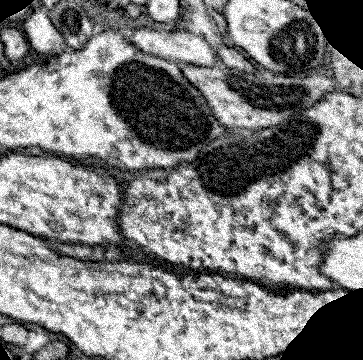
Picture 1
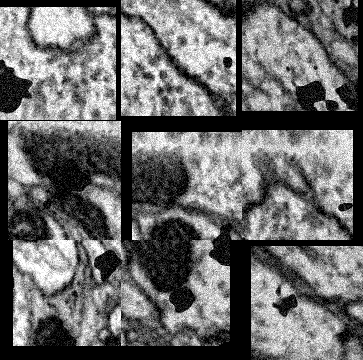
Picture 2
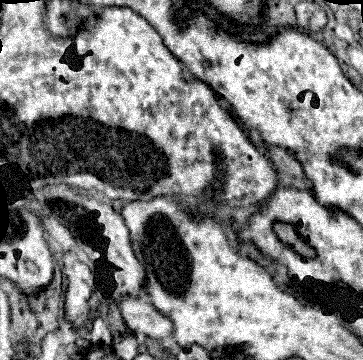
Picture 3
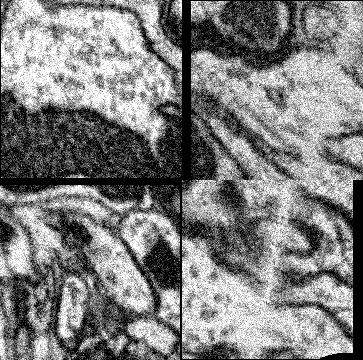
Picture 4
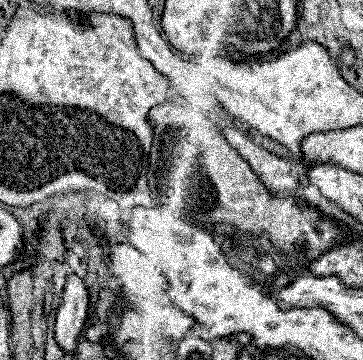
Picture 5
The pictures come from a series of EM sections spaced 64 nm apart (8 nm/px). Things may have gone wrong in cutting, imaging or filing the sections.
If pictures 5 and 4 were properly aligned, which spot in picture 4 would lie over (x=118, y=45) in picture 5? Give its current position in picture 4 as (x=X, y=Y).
(x=118, y=41)

